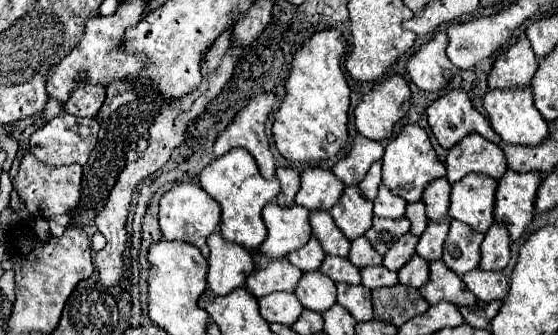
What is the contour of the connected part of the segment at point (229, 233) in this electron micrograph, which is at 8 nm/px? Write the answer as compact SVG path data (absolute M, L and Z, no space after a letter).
M233 149L213 159L199 173L199 181L201 181L201 187L221 205L221 223L219 223L221 237L225 241L239 243L249 251L257 249L267 237L267 227L263 223L261 209L279 193L279 183L275 181L275 177L273 179L261 177L251 153L245 149Z

